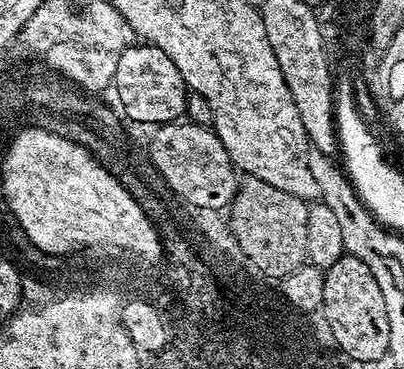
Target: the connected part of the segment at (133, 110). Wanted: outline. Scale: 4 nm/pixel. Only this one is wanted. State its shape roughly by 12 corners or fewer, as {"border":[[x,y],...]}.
{"border":[[161,49],[121,53],[113,92],[135,122],[184,118],[189,92]]}

